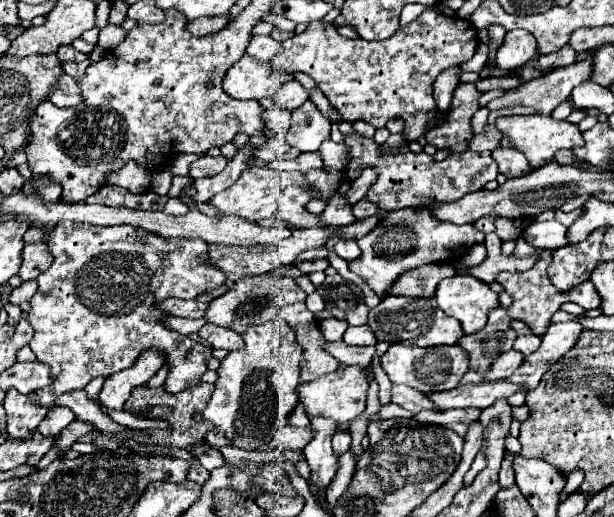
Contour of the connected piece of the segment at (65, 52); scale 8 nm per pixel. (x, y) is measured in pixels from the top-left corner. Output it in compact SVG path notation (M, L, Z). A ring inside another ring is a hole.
M71 45L59 47L59 51L57 51L57 57L59 57L61 61L75 61L75 63L79 63L79 61L85 61L85 59L87 59L87 55L85 55L85 53L79 53L79 51L75 51Z

